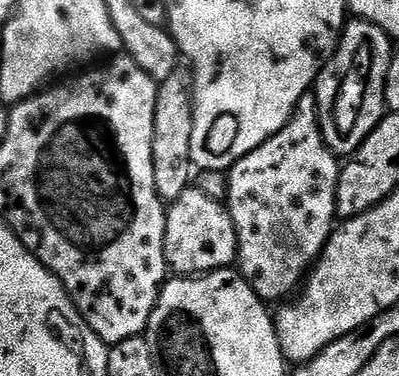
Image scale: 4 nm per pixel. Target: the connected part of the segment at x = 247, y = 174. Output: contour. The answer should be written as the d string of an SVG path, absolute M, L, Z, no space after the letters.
M309 93L297 102L292 117L287 125L283 125L283 129L279 129L279 133L263 141L263 145L244 155L229 168L229 188L223 202L235 225L235 267L247 281L247 285L251 285L251 289L255 289L255 293L266 304L280 304L288 300L302 286L313 264L321 258L321 251L335 230L337 182L341 176L341 168L338 156L324 143L317 120L316 101Z

